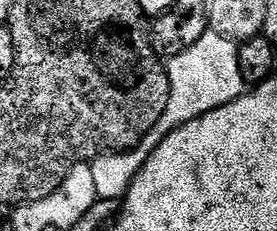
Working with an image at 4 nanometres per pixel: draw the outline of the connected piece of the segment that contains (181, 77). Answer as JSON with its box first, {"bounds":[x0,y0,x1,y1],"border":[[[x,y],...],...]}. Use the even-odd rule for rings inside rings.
{"bounds":[90,32,246,199],"border":[[[215,32],[204,34],[198,44],[186,48],[186,52],[178,56],[167,59],[166,69],[170,80],[170,104],[166,104],[162,120],[158,120],[158,124],[154,124],[154,128],[150,128],[150,132],[146,132],[144,139],[134,148],[99,154],[97,158],[92,159],[90,165],[94,172],[94,192],[97,199],[123,199],[134,176],[138,176],[154,148],[158,148],[158,144],[166,135],[206,112],[214,112],[214,108],[222,108],[222,104],[238,100],[246,90],[244,77],[238,68],[237,43]]]}

